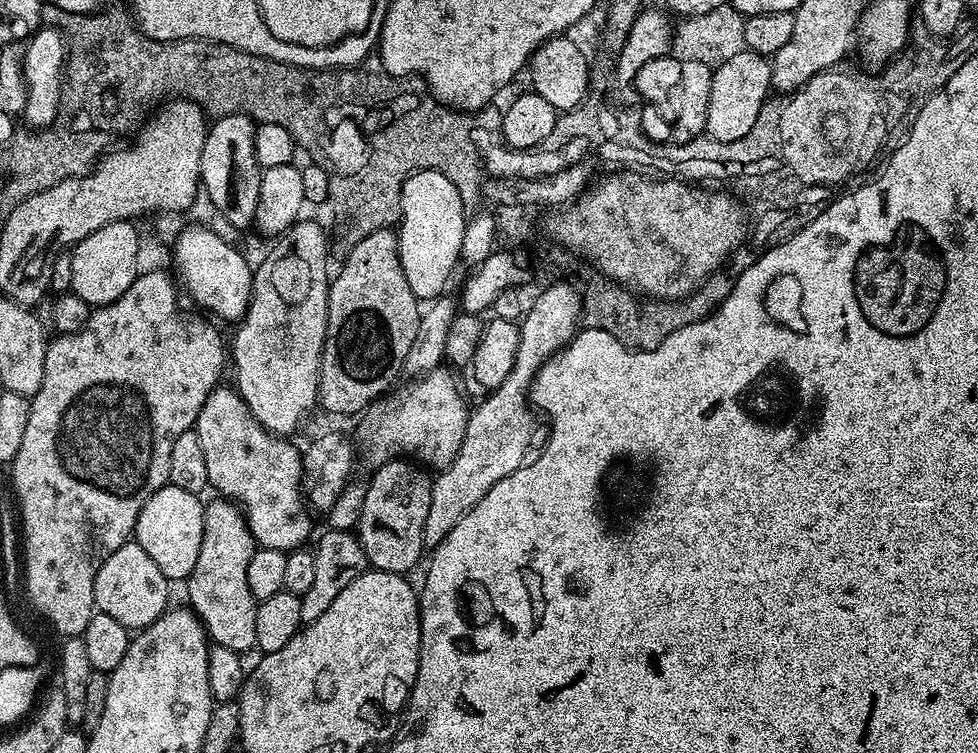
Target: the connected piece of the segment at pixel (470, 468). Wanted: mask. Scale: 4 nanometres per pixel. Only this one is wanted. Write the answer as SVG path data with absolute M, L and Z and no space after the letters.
M552 284L533 298L529 308L527 305L518 324L520 345L510 374L485 395L488 397L476 409L471 409L465 434L459 437L452 460L447 468L435 473L422 529L425 537L442 538L450 534L465 512L470 511L502 478L518 471L525 463L524 451L532 440L532 379L551 356L557 355L572 341L581 323L582 296L573 284Z

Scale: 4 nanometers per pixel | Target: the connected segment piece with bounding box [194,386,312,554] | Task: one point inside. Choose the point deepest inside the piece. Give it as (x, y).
(263, 473)

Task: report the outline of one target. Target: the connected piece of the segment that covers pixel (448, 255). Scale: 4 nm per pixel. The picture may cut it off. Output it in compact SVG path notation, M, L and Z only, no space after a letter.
M438 170L414 172L401 183L400 194L400 261L417 301L431 302L443 295L456 264L461 263L466 203L458 188Z

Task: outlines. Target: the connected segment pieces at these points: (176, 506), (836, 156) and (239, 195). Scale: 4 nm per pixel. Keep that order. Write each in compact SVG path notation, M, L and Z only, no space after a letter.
M167 483L148 499L136 519L134 543L142 546L142 550L146 550L150 558L154 558L158 570L162 570L162 574L169 582L187 581L194 570L194 562L198 562L205 509L199 499L201 497L197 493L187 492L174 484Z
M829 70L821 72L806 83L799 89L799 91L793 93L787 100L789 100L786 106L783 108L780 114L780 122L778 124L778 132L780 134L780 140L782 142L782 154L792 170L793 174L800 180L798 181L804 186L829 186L828 184L838 184L866 169L874 160L878 158L880 150L878 149L879 138L882 138L882 118L880 118L880 110L876 106L876 100L874 96L860 84L856 84L854 80L848 80L841 75L841 71Z
M240 112L238 114L230 114L211 121L202 146L200 183L203 195L208 195L209 202L236 228L244 228L247 224L249 227L255 219L255 208L262 175L262 169L259 162L254 158L254 150L252 149L255 133L256 124L249 116L244 116Z

